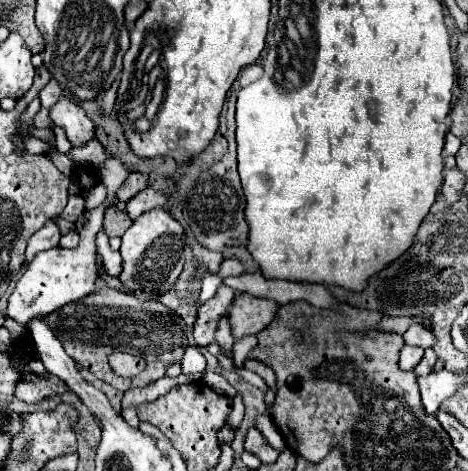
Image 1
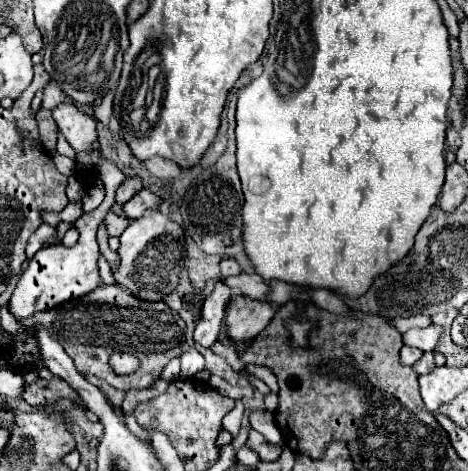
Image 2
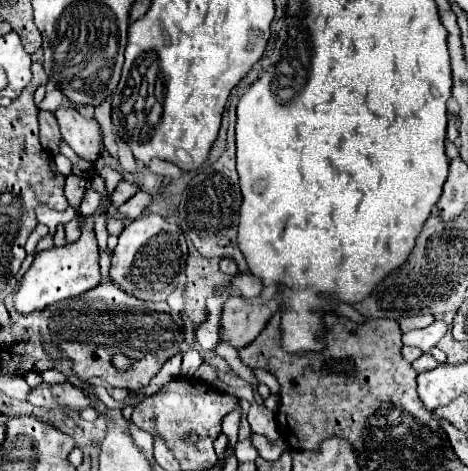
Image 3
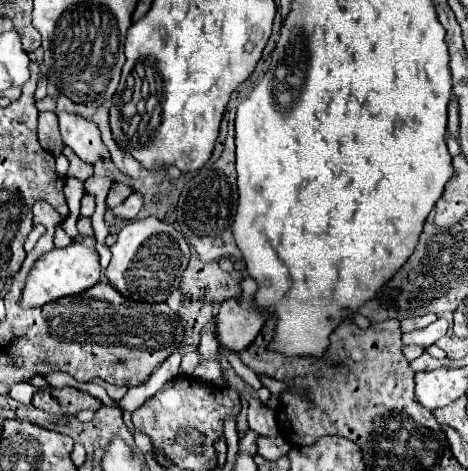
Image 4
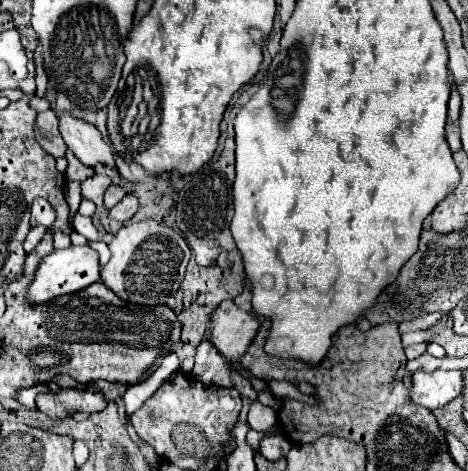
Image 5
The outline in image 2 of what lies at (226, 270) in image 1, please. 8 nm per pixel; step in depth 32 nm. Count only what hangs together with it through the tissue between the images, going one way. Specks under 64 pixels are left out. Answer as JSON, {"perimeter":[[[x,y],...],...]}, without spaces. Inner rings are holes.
{"perimeter":[[[232,258],[222,260],[222,262],[220,262],[220,270],[222,270],[222,276],[224,276],[224,278],[226,278],[226,276],[234,276],[234,274],[240,274],[240,272],[242,272],[240,264],[236,264],[236,260],[232,260]]]}

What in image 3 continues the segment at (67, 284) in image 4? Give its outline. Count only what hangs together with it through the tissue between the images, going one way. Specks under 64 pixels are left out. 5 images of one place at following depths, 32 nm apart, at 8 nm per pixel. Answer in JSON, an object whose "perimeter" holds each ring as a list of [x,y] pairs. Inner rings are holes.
{"perimeter":[[[96,214],[80,216],[80,226],[84,226],[84,228],[82,228],[78,242],[60,246],[60,248],[52,246],[52,248],[36,254],[32,266],[28,268],[28,272],[24,274],[24,278],[20,282],[20,288],[14,292],[16,312],[28,314],[28,312],[46,308],[54,302],[60,302],[60,300],[66,300],[72,296],[80,296],[80,294],[88,292],[88,288],[96,288],[96,284],[102,282],[100,268],[98,268],[98,244],[96,244],[96,236],[94,236],[94,218],[96,218]]]}

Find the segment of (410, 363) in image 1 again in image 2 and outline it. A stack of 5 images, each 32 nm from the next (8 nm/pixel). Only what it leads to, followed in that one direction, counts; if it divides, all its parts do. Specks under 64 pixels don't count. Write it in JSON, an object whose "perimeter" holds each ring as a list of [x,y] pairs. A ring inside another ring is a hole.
{"perimeter":[[[402,346],[402,350],[400,350],[400,362],[402,362],[404,366],[414,366],[420,358],[422,358],[422,350],[420,350],[420,348]]]}

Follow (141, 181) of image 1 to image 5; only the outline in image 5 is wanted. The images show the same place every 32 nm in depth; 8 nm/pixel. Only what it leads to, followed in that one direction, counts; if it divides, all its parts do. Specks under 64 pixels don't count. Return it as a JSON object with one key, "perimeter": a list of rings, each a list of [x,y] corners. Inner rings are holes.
{"perimeter":[[[112,184],[112,186],[106,190],[106,194],[104,194],[104,206],[110,210],[110,208],[112,208],[114,204],[118,204],[124,196],[126,196],[126,190],[124,190],[122,186]]]}

